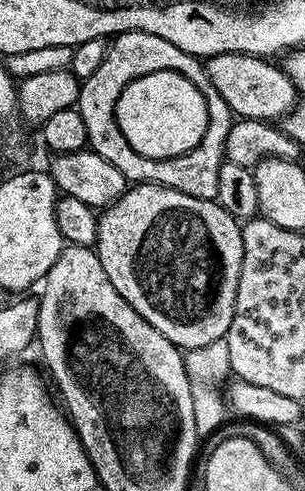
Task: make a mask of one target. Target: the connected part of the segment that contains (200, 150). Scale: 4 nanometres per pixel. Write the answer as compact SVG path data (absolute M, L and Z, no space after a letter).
M89 77L81 82L81 90L77 96L76 109L83 115L83 123L87 126L87 145L94 153L103 155L107 163L112 163L116 169L123 171L126 182L138 185L162 185L175 191L183 191L183 195L191 195L195 199L212 201L219 191L219 167L225 160L225 140L231 124L229 104L211 87L211 79L193 77L191 83L202 93L206 101L207 127L206 133L193 150L178 157L159 160L145 158L132 149L130 143L125 145L127 138L116 122L116 101L123 89L131 84L129 77Z

